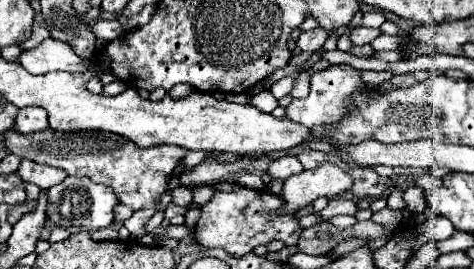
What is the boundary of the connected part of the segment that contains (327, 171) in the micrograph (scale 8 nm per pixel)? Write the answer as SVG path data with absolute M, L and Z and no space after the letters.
M323 163L313 171L303 171L285 179L281 199L283 205L277 213L295 215L303 207L311 205L317 197L337 197L349 189L349 175L337 165Z

